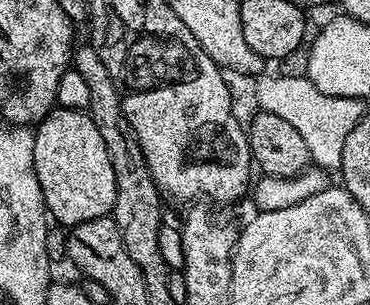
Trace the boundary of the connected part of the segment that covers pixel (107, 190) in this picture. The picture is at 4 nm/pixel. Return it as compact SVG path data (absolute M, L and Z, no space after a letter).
M55 108L34 129L34 170L44 195L46 212L54 217L59 226L79 225L88 219L100 219L113 210L116 203L116 175L112 171L112 159L108 159L108 147L100 139L96 123L92 123L89 112L81 109Z

